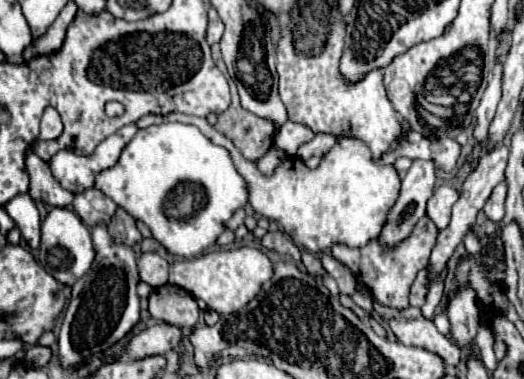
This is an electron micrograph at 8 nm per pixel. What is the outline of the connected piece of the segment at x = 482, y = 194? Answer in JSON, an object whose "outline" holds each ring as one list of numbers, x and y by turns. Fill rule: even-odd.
{"outline":[[502,144,502,146,498,146,496,150,492,150,490,154,484,154,484,156,480,158,478,168,476,168,474,172,470,172,470,176,466,178,464,188,462,188,462,192,460,192,460,200,458,200,458,202,454,204,454,208,452,208,452,220,450,220,448,228,440,230,440,234,438,234,438,242,436,242,434,250,432,250,430,266,428,266,430,282,432,282,434,276,446,266,446,262,448,262,448,258,454,254,456,246,458,246,460,242,464,242,464,238,466,238,470,232,474,232,474,224,476,224,478,212,484,208,484,204,486,204,486,200,490,198,494,186,500,184,500,182,504,182,506,162,508,162,508,146]]}

